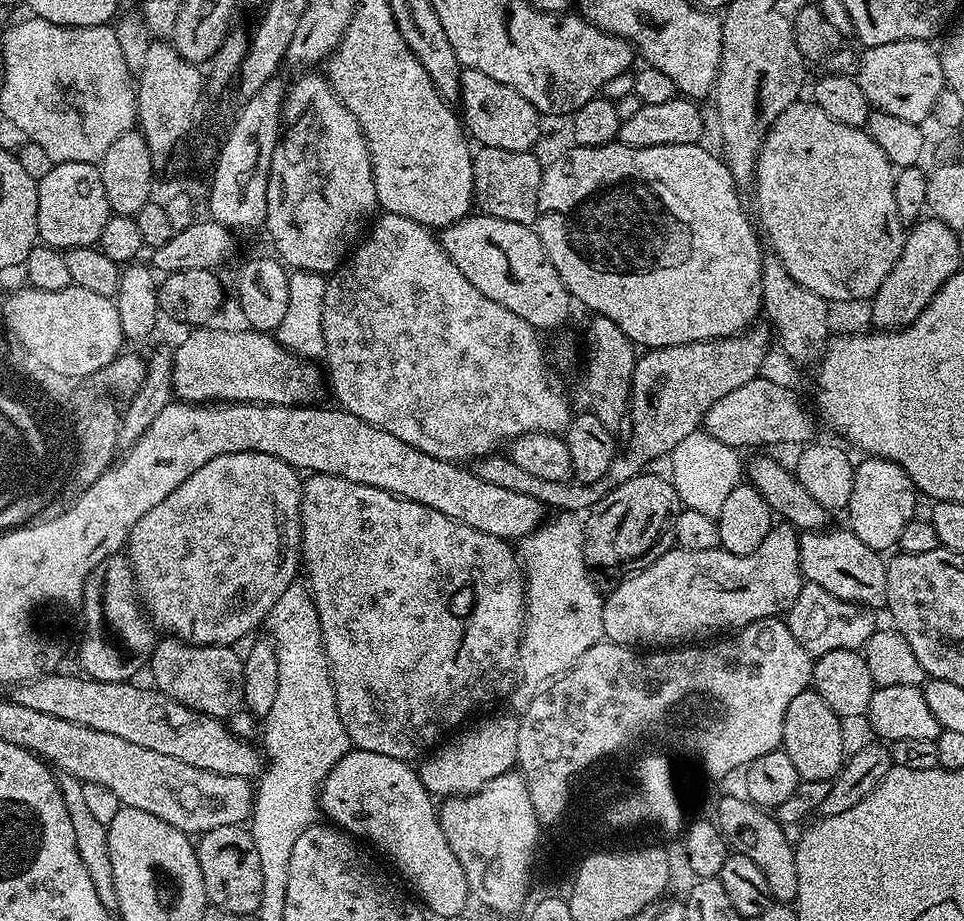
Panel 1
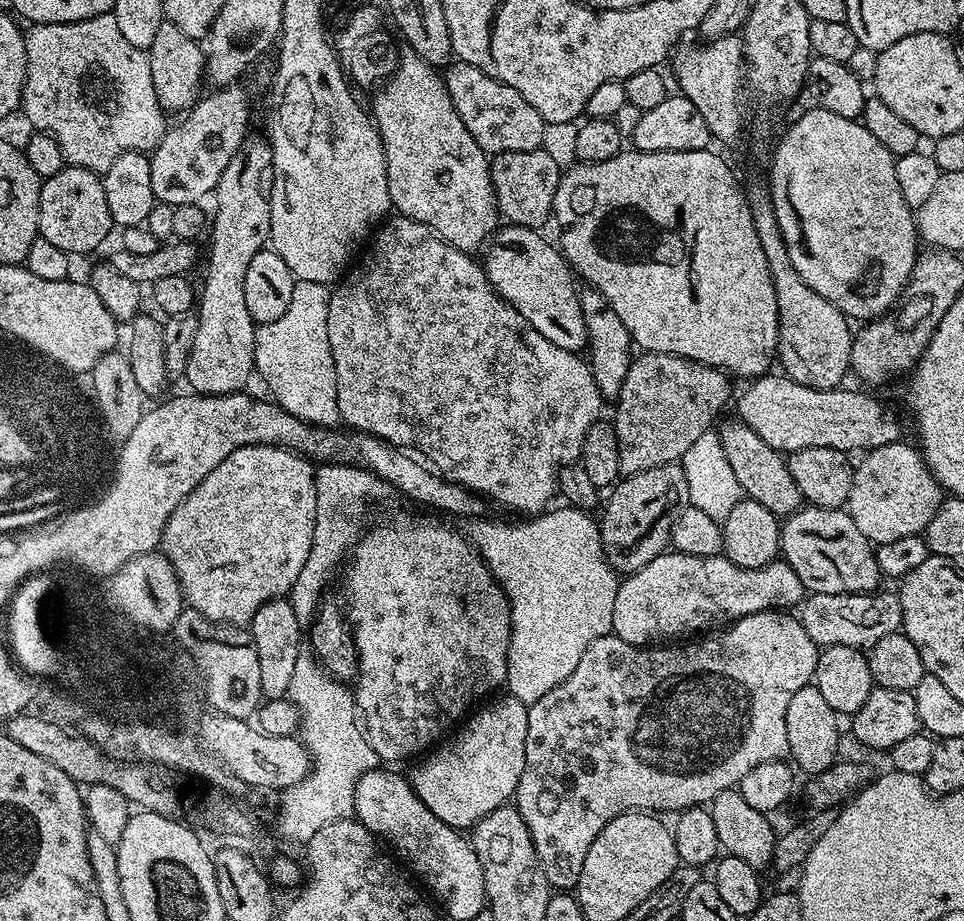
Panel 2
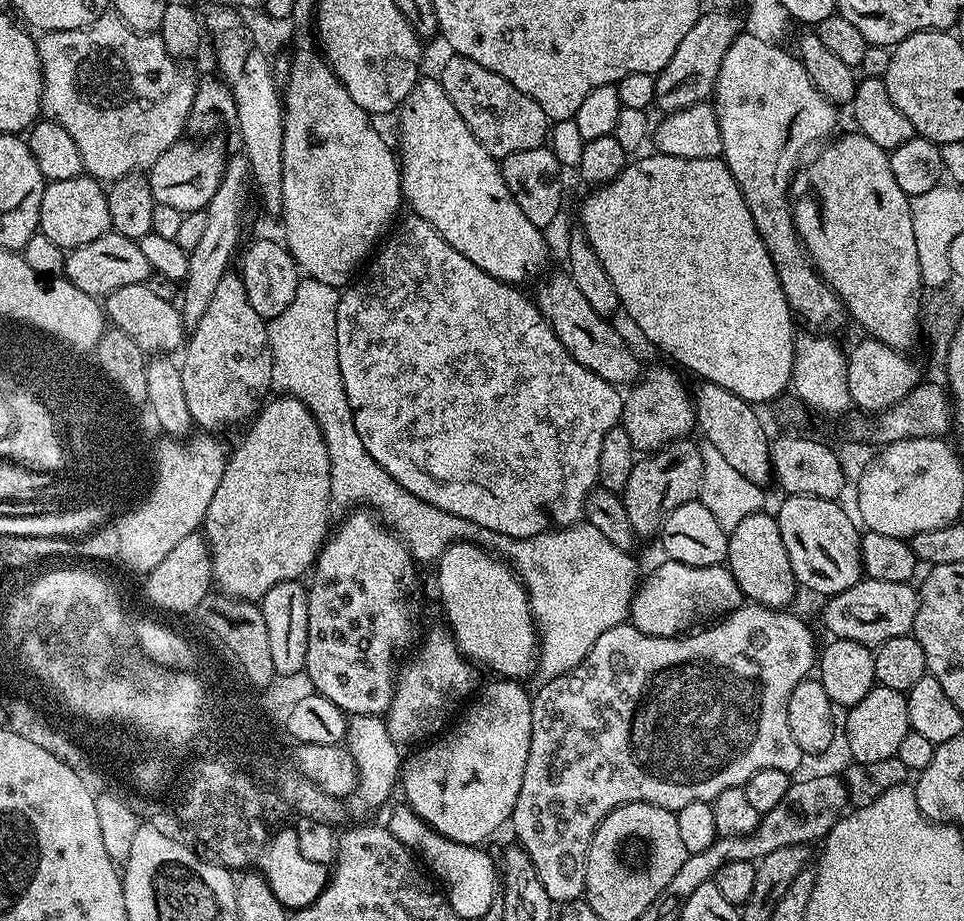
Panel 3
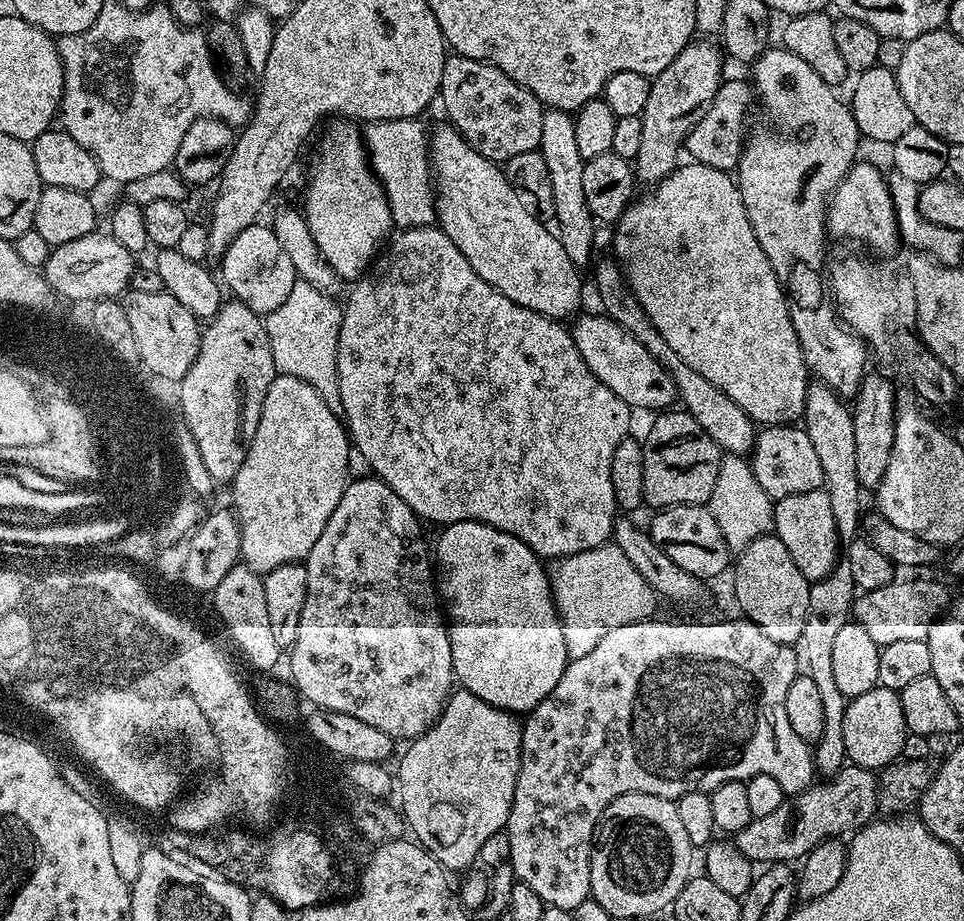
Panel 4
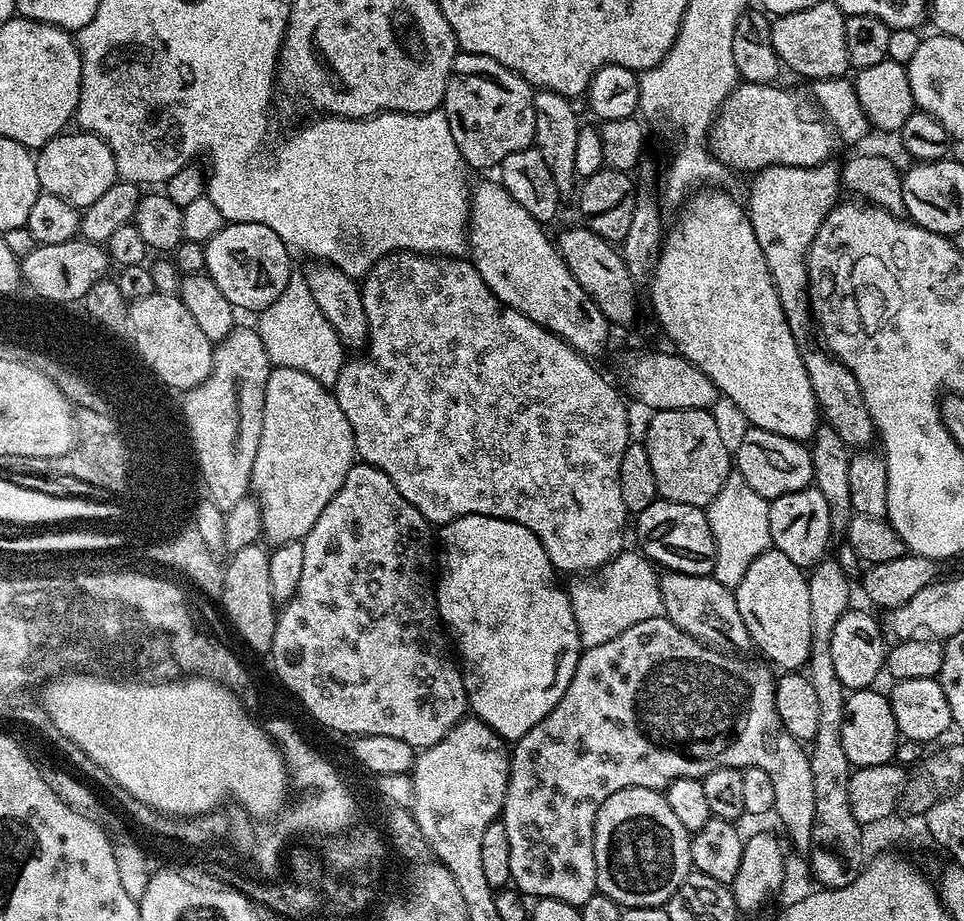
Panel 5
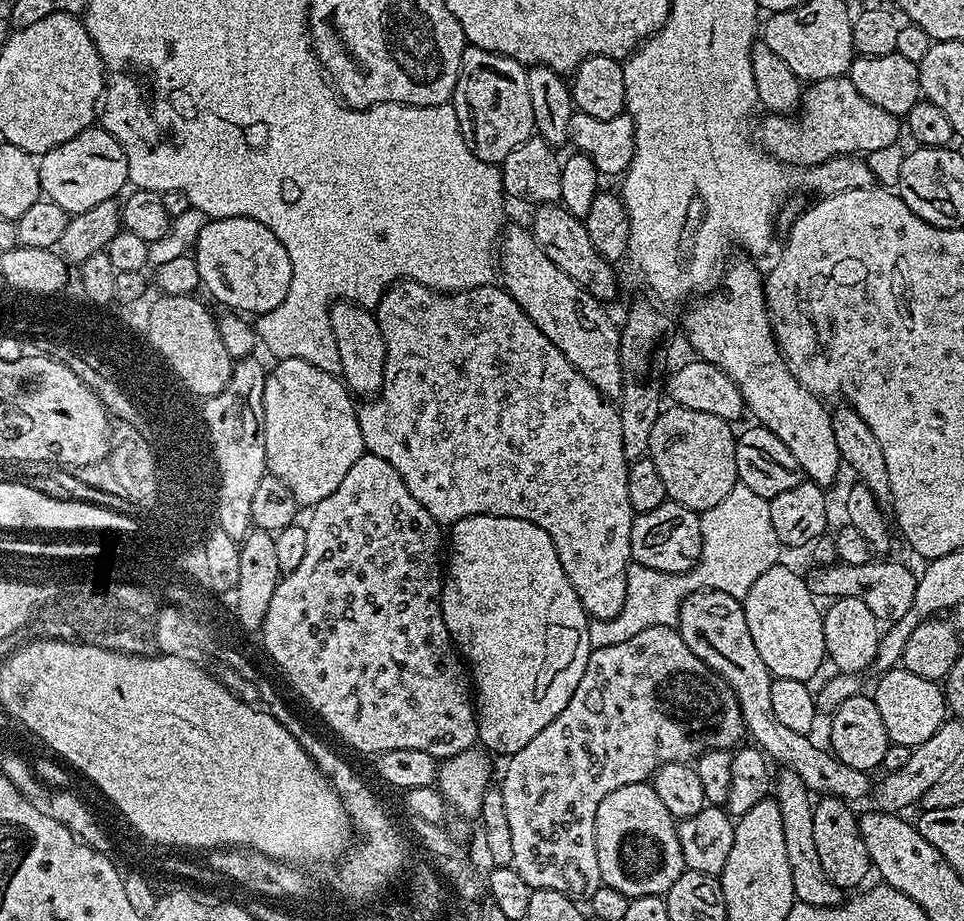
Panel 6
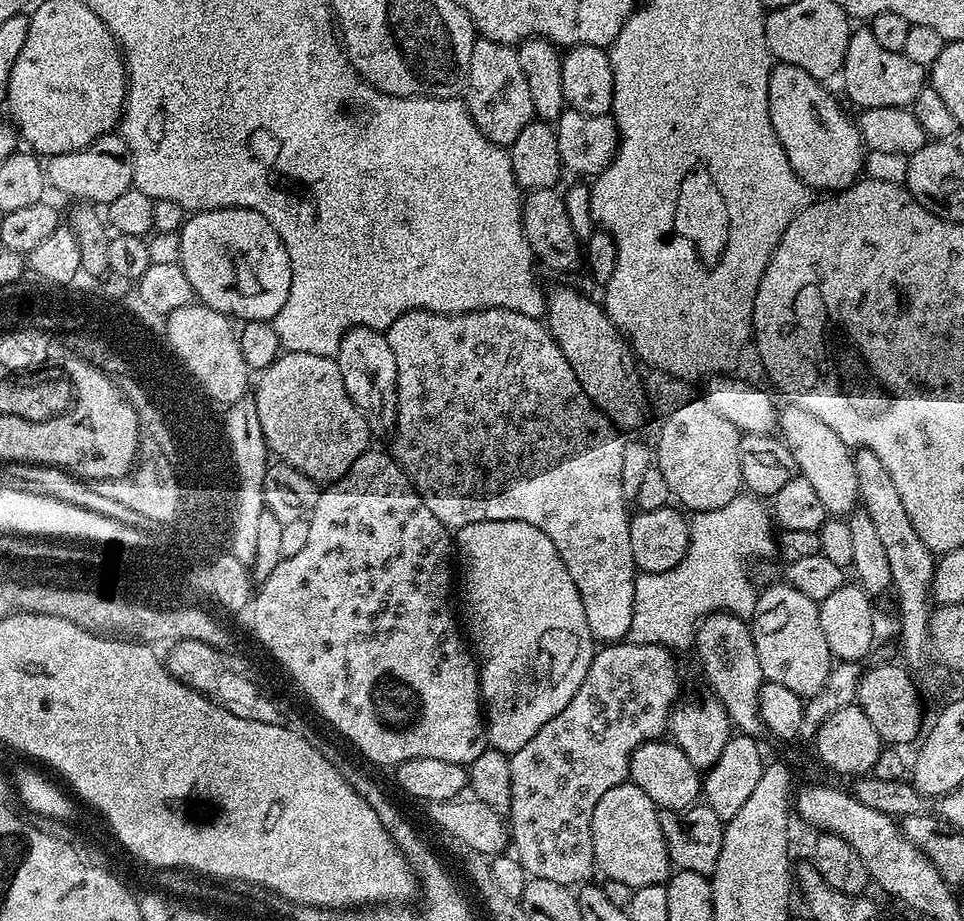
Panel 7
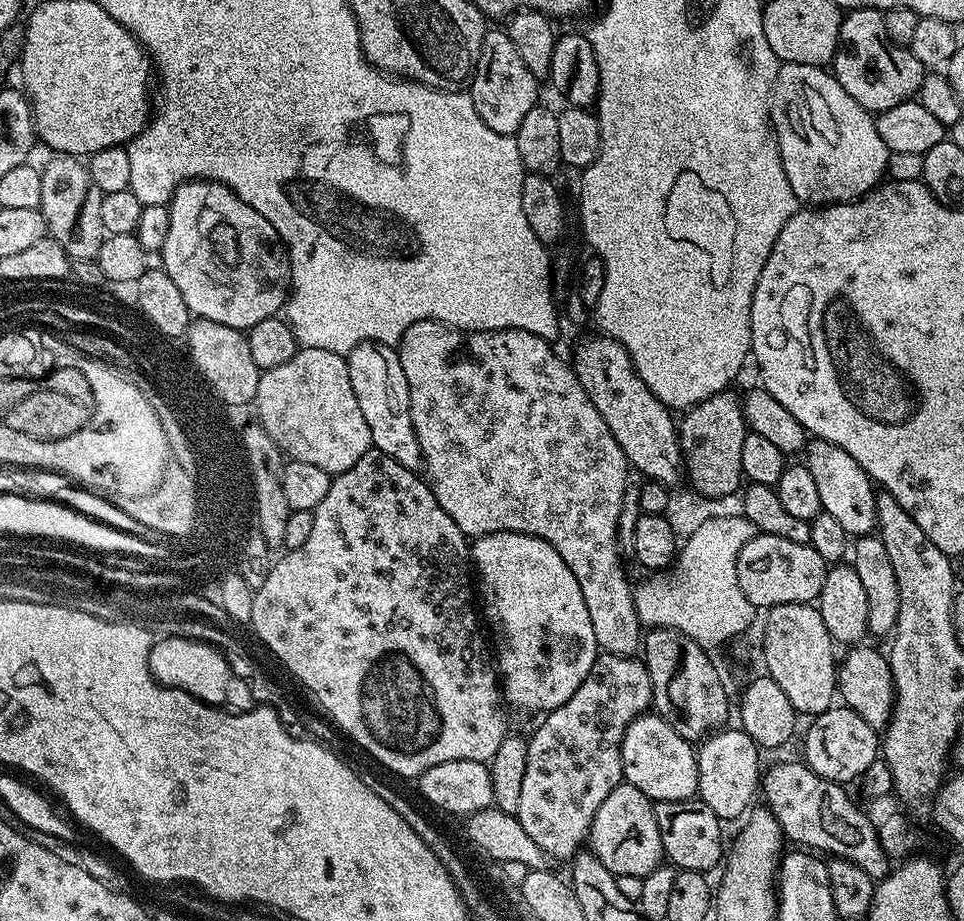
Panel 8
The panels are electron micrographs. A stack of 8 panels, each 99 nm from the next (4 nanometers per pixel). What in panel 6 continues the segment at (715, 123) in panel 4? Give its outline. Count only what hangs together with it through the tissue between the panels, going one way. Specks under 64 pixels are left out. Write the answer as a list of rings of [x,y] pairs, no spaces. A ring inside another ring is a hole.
[[[848,75],[813,80],[803,89],[795,114],[768,114],[760,124],[758,143],[781,164],[798,168],[815,168],[835,156],[854,156],[880,152],[902,136],[901,121],[882,106],[862,98],[858,86]]]

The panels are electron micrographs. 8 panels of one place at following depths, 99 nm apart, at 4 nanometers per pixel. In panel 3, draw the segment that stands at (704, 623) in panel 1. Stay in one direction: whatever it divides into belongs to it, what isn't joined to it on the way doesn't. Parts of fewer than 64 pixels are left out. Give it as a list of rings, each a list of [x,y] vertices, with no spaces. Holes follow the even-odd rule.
[[[665,559],[663,563],[658,565],[645,580],[643,577],[639,581],[636,593],[632,599],[630,623],[638,630],[642,630],[644,636],[683,636],[693,626],[703,625],[713,618],[723,618],[745,603],[746,597],[742,594],[738,582],[732,576],[732,572],[727,566],[718,564],[714,566],[686,566],[682,562],[669,559]]]

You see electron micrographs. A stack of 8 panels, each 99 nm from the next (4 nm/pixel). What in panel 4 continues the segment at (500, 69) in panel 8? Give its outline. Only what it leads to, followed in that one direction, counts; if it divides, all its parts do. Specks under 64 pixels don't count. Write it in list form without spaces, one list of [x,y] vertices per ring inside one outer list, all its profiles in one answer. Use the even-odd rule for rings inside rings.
[[[449,55],[442,66],[438,100],[444,103],[447,123],[458,129],[462,138],[466,138],[482,158],[506,162],[514,158],[514,154],[535,152],[540,147],[544,105],[535,94],[518,86],[518,82],[502,74],[502,70],[493,64]]]

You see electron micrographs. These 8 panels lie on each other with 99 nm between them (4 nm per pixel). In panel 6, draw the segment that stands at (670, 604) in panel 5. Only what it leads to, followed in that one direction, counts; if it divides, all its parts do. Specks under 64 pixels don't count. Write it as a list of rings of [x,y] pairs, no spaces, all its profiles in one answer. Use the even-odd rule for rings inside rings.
[[[708,589],[692,592],[679,608],[676,629],[691,653],[732,687],[742,710],[745,733],[750,740],[752,736],[751,743],[769,761],[776,763],[777,760],[781,769],[798,774],[812,794],[837,796],[840,800],[855,802],[871,793],[874,780],[871,780],[873,777],[869,773],[846,766],[846,762],[837,760],[827,747],[819,748],[811,744],[808,736],[794,734],[794,730],[778,722],[770,703],[770,686],[774,677],[766,662],[762,662],[762,654],[758,654],[754,647],[750,626],[746,626],[744,605],[737,597]]]

